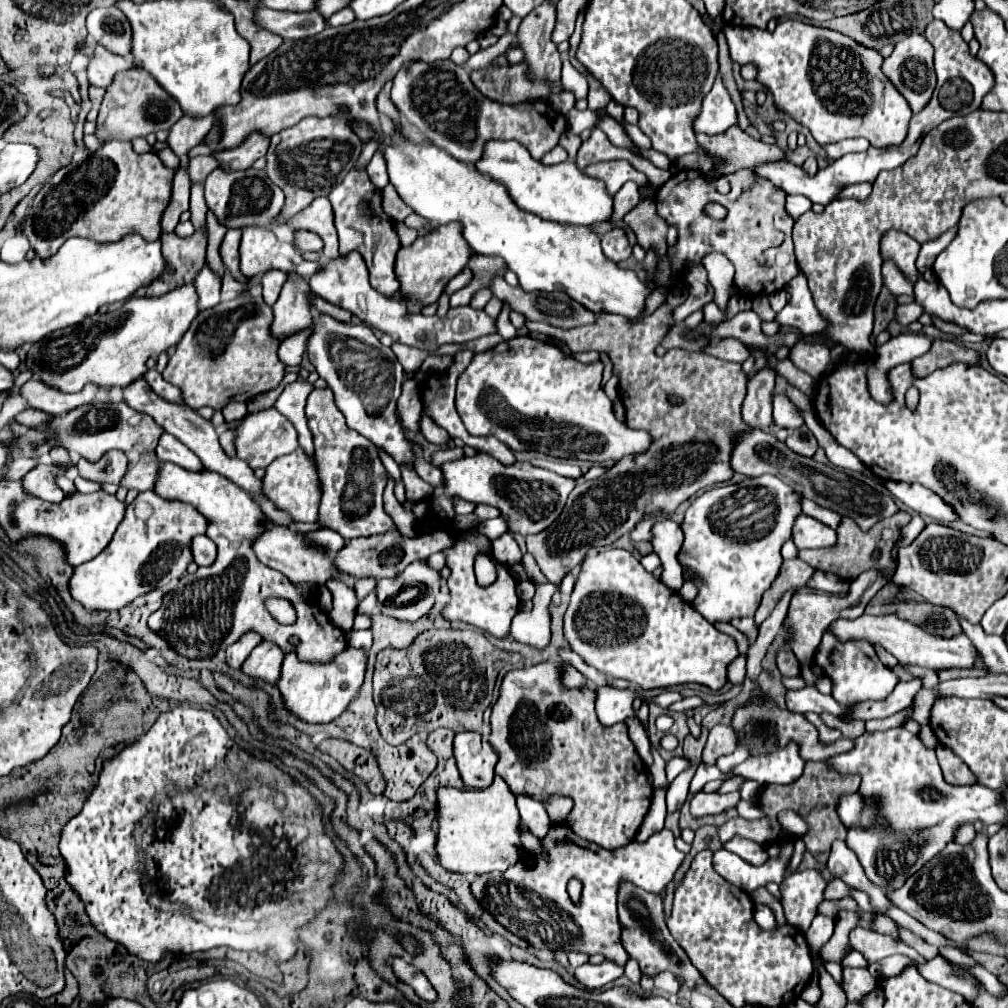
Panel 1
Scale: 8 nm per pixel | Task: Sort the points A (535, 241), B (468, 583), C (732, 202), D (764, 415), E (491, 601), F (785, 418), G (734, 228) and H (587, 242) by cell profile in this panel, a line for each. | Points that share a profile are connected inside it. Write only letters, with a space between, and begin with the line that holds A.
A H
B E
C G
D
F

